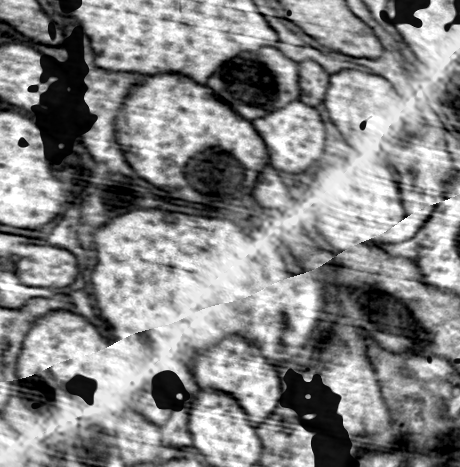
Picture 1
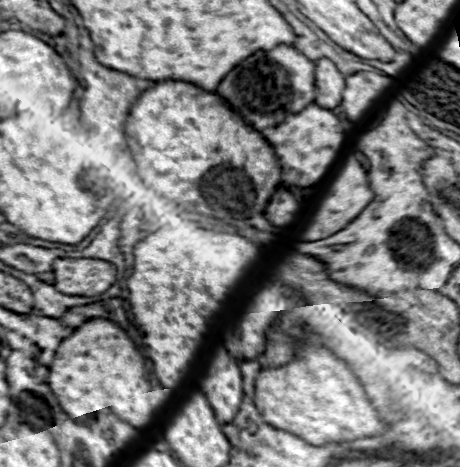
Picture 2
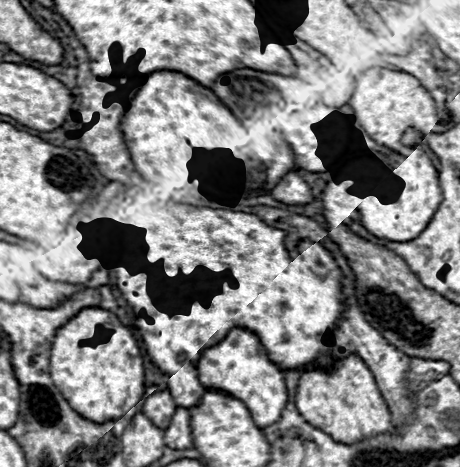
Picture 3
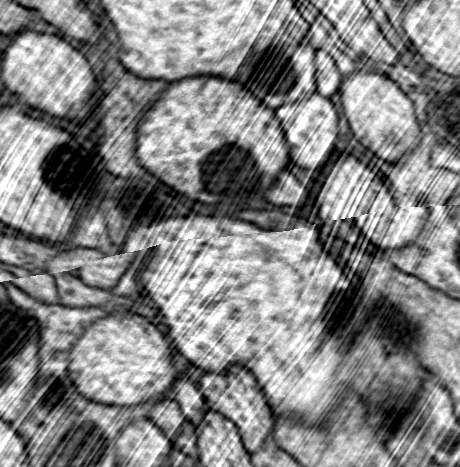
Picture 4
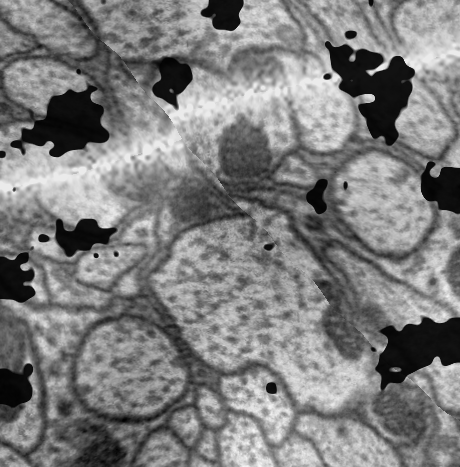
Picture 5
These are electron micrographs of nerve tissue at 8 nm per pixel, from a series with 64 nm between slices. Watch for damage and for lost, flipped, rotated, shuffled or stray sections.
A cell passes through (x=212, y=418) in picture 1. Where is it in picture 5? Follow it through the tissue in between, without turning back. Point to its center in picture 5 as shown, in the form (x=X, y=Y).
(x=251, y=465)

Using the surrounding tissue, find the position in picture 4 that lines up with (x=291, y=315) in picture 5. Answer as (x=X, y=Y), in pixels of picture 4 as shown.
(x=286, y=315)

